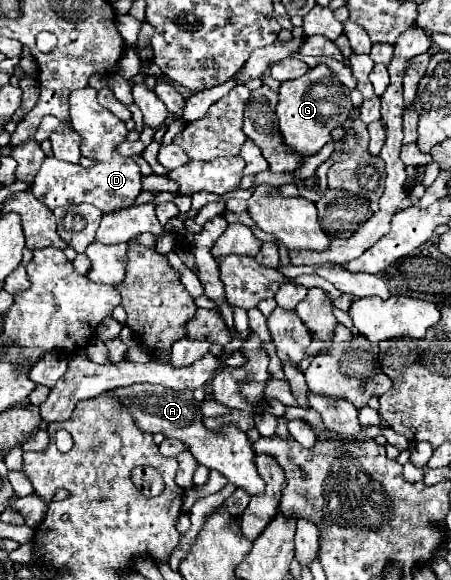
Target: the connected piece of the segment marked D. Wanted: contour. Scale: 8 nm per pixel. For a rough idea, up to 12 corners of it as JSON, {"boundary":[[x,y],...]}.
{"boundary":[[70,93],[70,121],[96,167],[46,157],[32,193],[50,209],[130,205],[140,167],[114,147],[128,129],[96,101]]}

